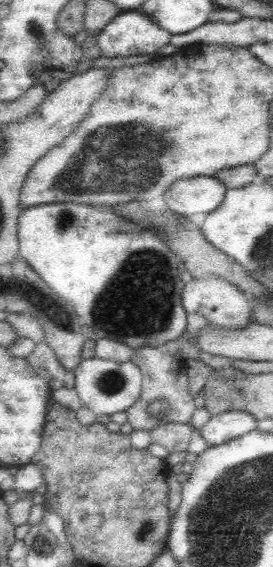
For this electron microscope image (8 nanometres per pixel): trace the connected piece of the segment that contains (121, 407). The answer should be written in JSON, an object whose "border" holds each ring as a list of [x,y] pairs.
{"border":[[[91,357],[91,359],[83,359],[74,369],[74,373],[76,380],[74,389],[84,407],[94,415],[111,416],[113,413],[126,411],[141,397],[142,374],[135,363],[131,361],[119,363]]]}

